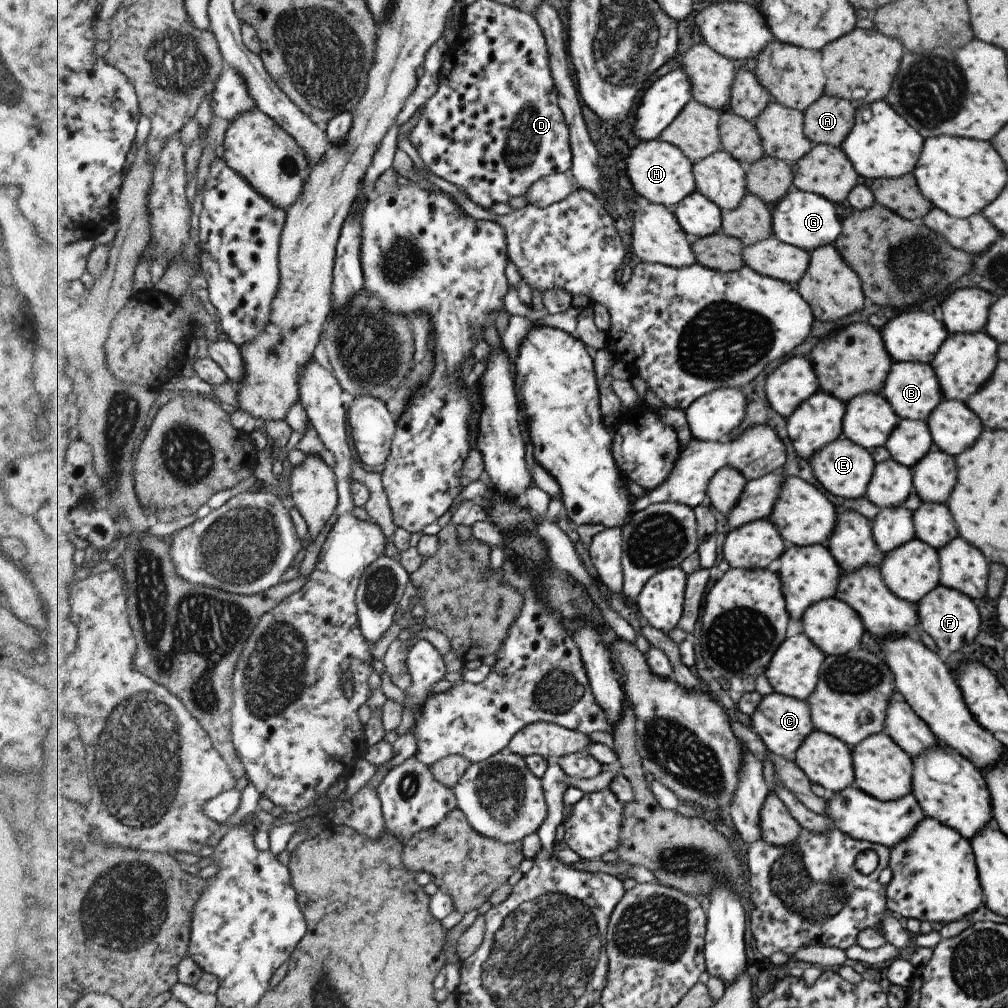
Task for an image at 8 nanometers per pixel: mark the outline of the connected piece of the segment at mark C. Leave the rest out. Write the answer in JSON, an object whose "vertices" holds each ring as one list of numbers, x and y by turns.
{"vertices":[[778,692,769,693,761,699,760,705,751,716,751,725,772,753,792,761,795,761,798,750,815,728,813,712,807,701]]}

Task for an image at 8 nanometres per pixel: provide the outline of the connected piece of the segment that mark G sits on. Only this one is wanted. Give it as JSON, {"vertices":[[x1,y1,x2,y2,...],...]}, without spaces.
{"vertices":[[797,187,791,188,791,192,785,197,791,203,789,211,783,212,776,206,772,206,774,234,779,237,779,240,798,246,810,253,817,247,833,244,842,232,842,222,839,222,835,206,831,204,831,201,827,202,825,197,802,191]]}

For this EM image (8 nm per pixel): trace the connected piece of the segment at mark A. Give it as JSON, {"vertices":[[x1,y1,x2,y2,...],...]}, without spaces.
{"vertices":[[823,94,804,110,806,135,815,145,823,143,832,147,840,146,855,120,856,111,859,111,858,107,852,102]]}

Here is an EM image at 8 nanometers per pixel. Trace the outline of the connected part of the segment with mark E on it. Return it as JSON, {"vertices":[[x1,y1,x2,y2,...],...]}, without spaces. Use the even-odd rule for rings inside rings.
{"vertices":[[846,436,835,439,831,444,823,446,821,450,815,451,810,458,809,466,815,480,823,486,838,501,844,498,859,498,864,492,873,472,873,460,867,450,850,441]]}

